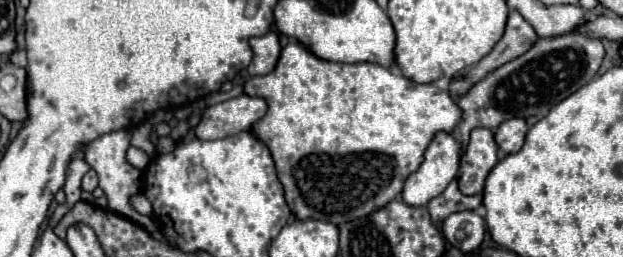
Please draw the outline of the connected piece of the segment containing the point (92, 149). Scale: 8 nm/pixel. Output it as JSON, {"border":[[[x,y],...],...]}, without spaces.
{"border":[[[116,130],[116,132],[110,132],[110,134],[104,134],[102,138],[90,142],[86,146],[86,162],[96,170],[98,174],[98,180],[100,180],[100,188],[104,190],[106,198],[108,198],[108,208],[112,212],[118,212],[126,218],[130,218],[132,222],[140,224],[144,230],[148,232],[158,232],[158,224],[154,218],[150,216],[142,216],[134,210],[132,206],[132,196],[140,194],[140,190],[146,186],[146,180],[144,180],[144,174],[142,170],[134,168],[132,164],[128,164],[126,160],[126,150],[130,146],[130,132],[128,130]]]}

